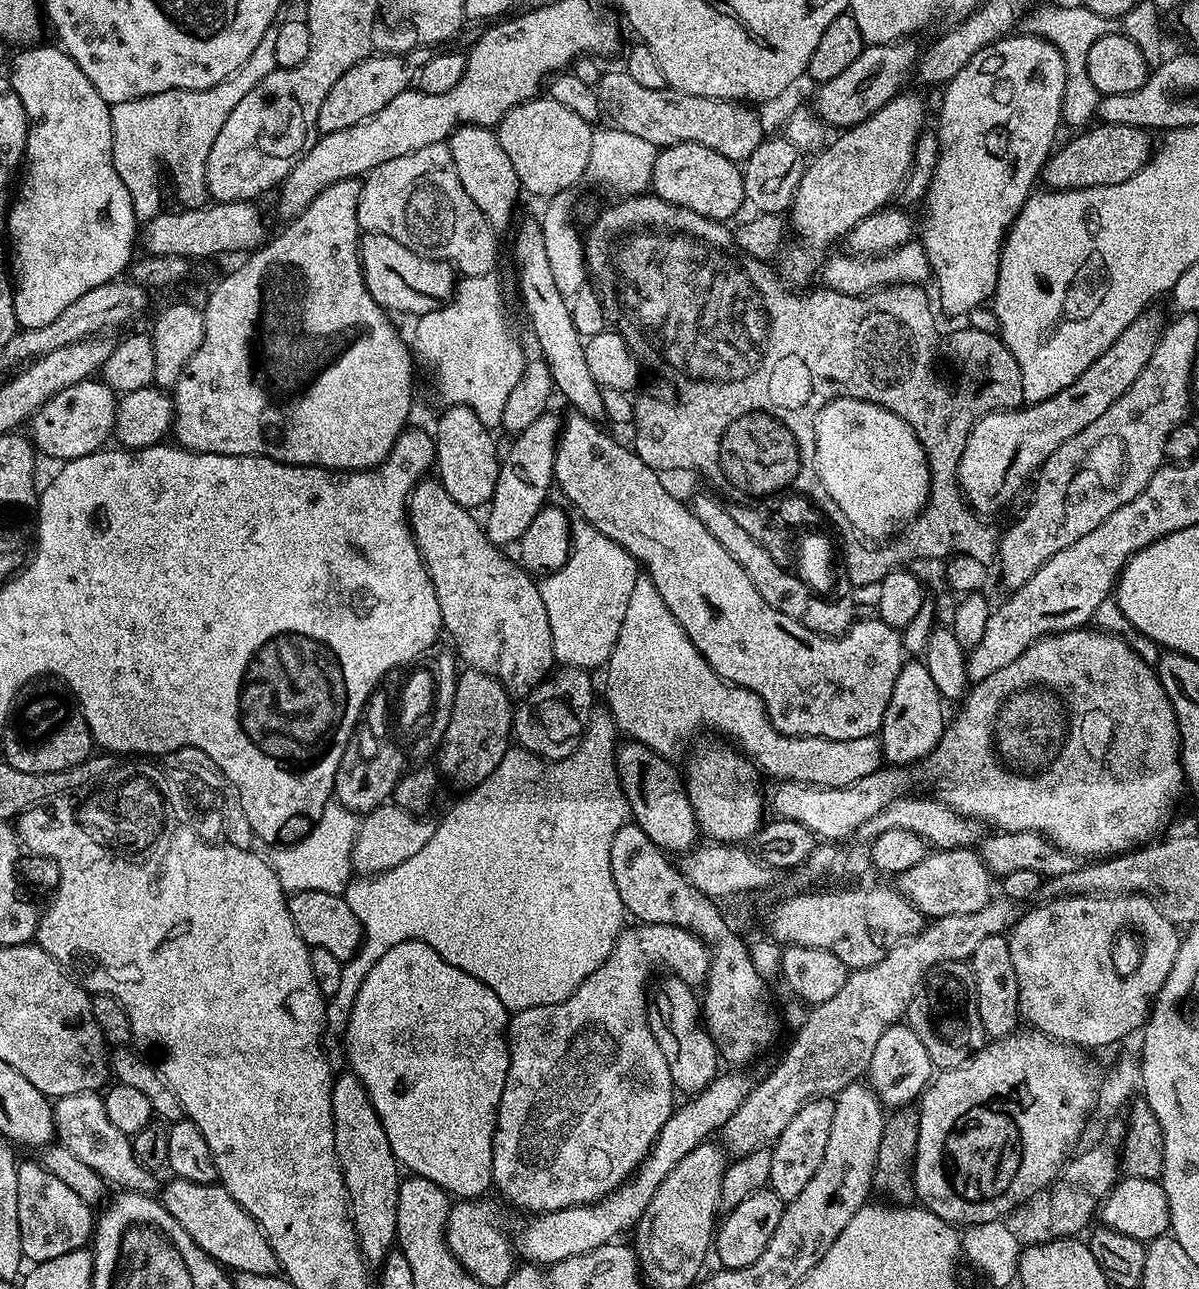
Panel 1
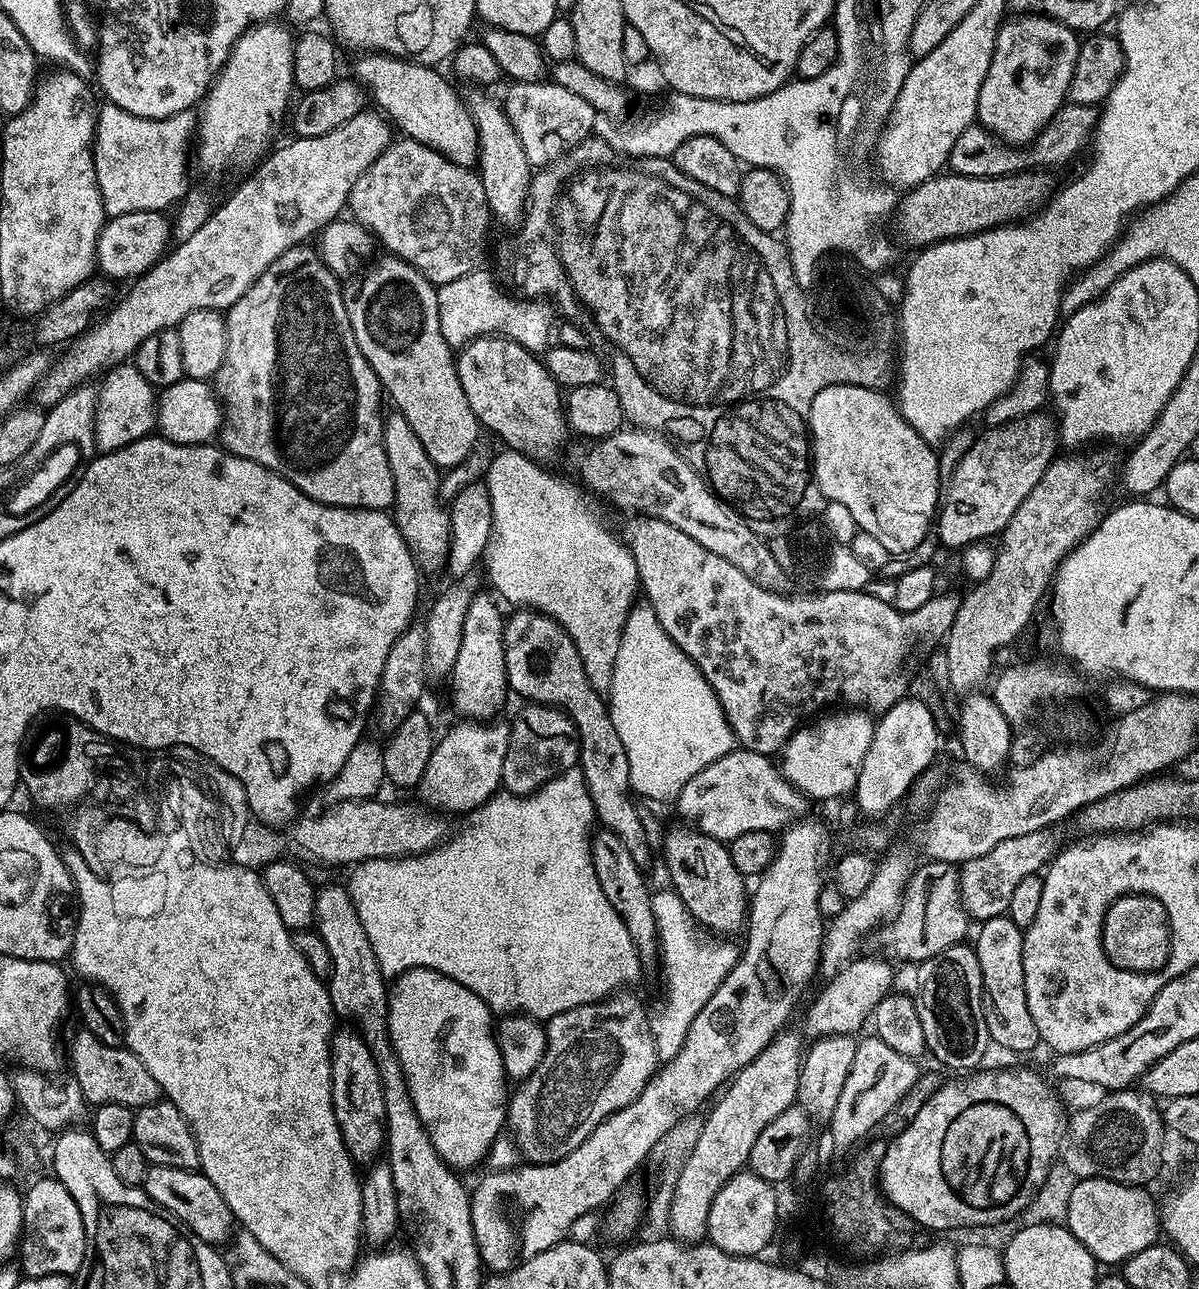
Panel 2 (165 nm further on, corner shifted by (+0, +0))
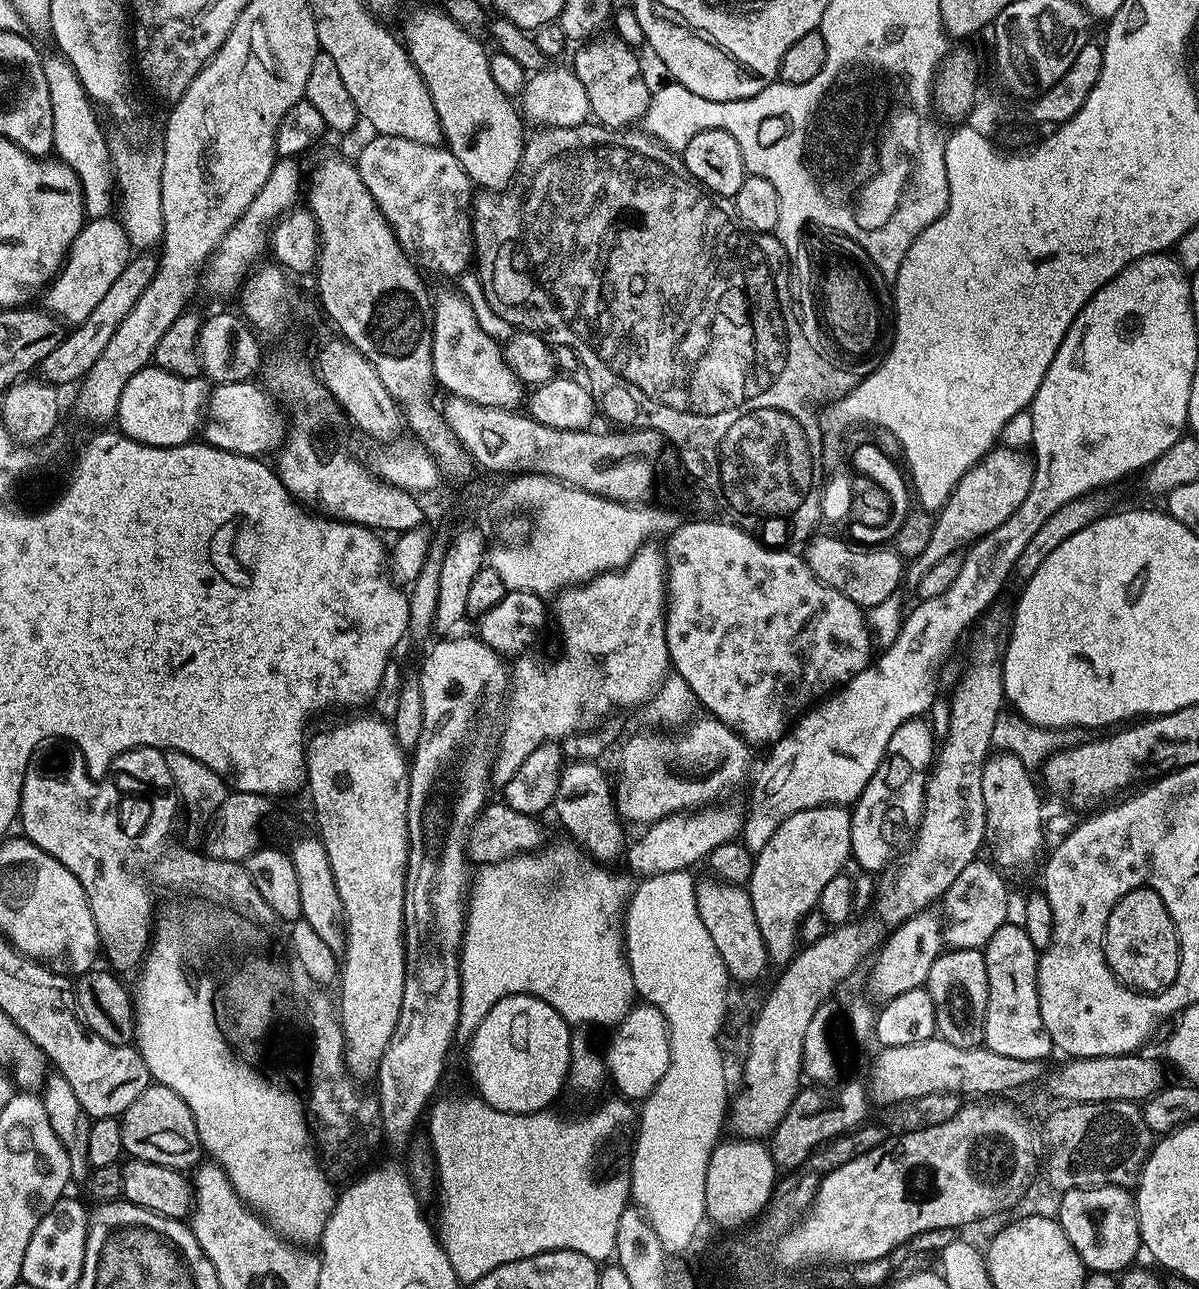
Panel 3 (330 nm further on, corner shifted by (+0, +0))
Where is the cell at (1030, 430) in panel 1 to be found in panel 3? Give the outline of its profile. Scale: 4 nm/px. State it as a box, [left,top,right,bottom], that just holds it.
[907,446,1033,586]

